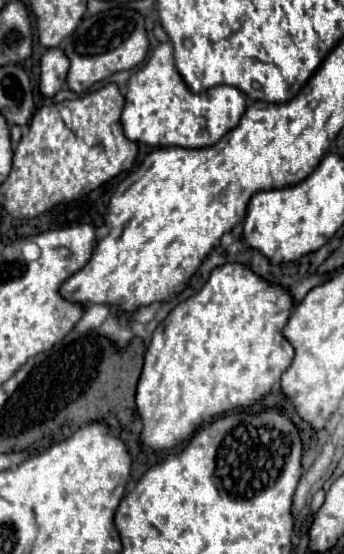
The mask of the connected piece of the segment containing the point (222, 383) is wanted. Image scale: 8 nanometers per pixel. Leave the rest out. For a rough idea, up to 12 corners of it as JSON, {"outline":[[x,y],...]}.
{"outline":[[213,269],[153,333],[139,443],[261,403],[293,361],[293,299]]}

